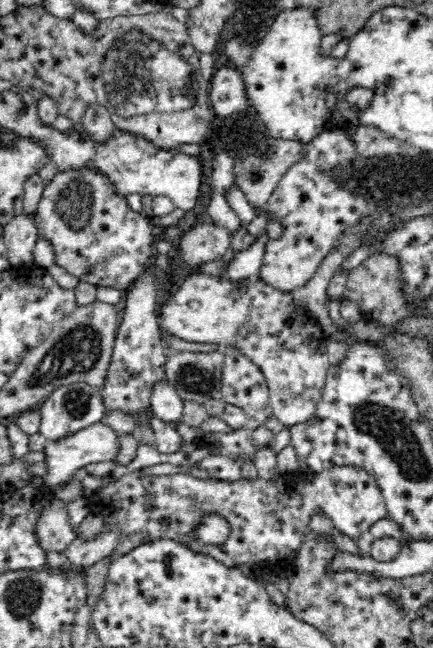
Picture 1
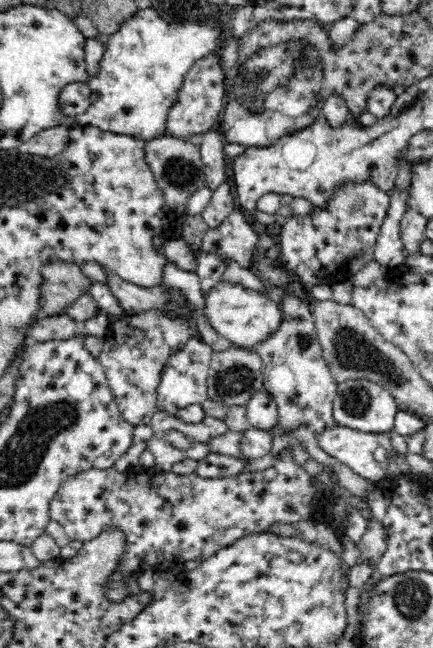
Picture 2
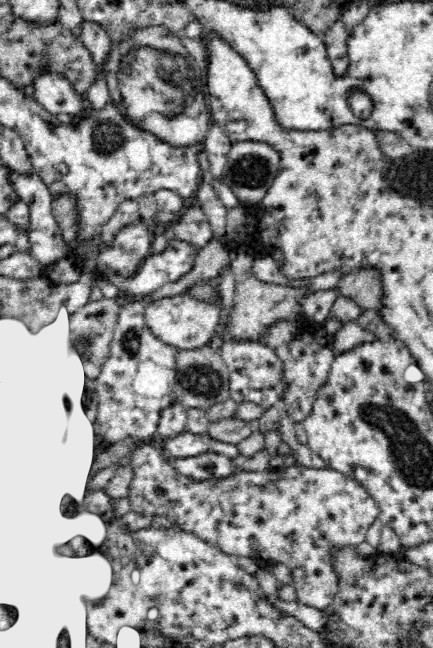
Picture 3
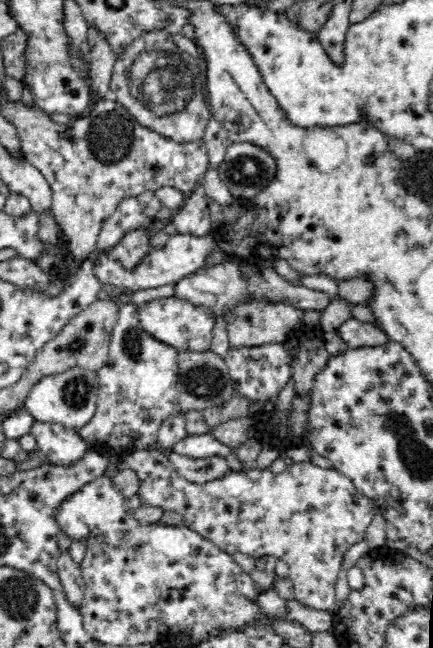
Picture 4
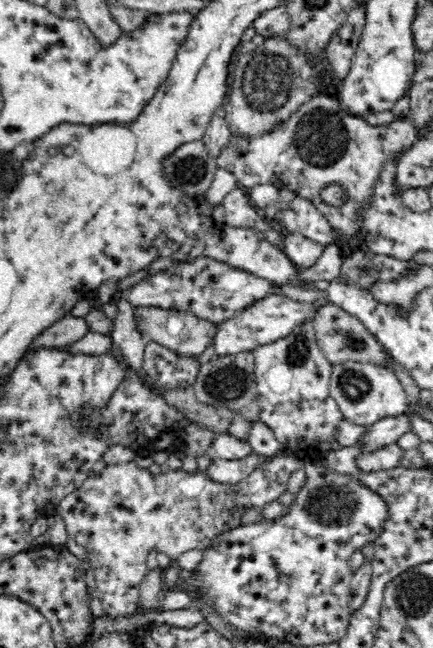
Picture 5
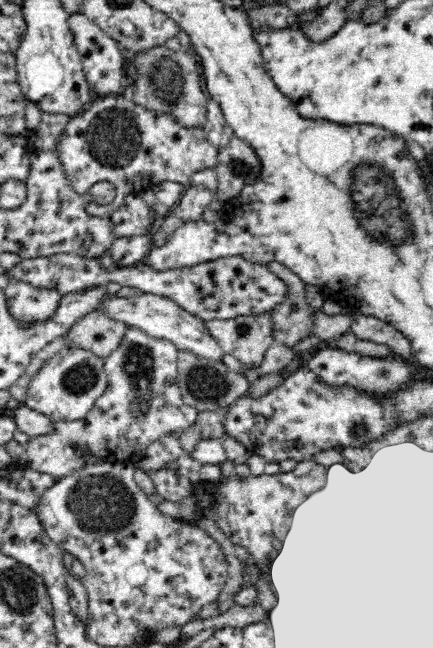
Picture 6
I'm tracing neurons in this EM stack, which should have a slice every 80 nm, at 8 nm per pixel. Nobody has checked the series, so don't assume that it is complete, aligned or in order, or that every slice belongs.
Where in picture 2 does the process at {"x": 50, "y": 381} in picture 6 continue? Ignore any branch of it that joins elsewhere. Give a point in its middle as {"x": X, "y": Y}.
{"x": 365, "y": 407}

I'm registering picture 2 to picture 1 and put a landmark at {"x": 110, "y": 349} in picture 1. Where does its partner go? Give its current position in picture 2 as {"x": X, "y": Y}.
{"x": 322, "y": 349}

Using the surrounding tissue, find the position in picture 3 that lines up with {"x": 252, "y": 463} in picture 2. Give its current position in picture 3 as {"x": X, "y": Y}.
{"x": 180, "y": 463}

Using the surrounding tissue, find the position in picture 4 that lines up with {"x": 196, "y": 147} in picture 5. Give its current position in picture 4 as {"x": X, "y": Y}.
{"x": 236, "y": 147}

